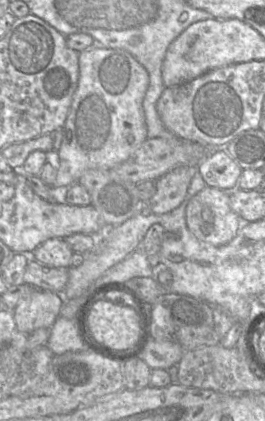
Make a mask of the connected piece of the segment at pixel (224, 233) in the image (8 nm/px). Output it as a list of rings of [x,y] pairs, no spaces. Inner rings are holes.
[[[208,186],[191,198],[185,214],[189,231],[200,242],[216,247],[228,244],[243,224],[240,217],[231,209],[229,193]]]

